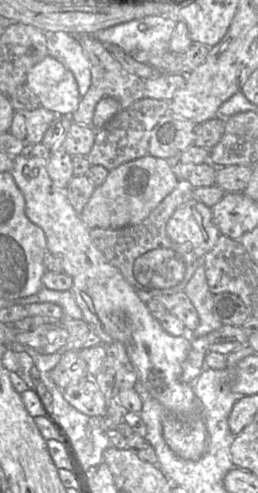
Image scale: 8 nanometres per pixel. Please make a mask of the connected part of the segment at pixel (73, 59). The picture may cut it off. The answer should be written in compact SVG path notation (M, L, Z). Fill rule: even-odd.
M45 32L48 55L61 62L75 77L83 97L91 86L90 62L77 36L65 32Z

